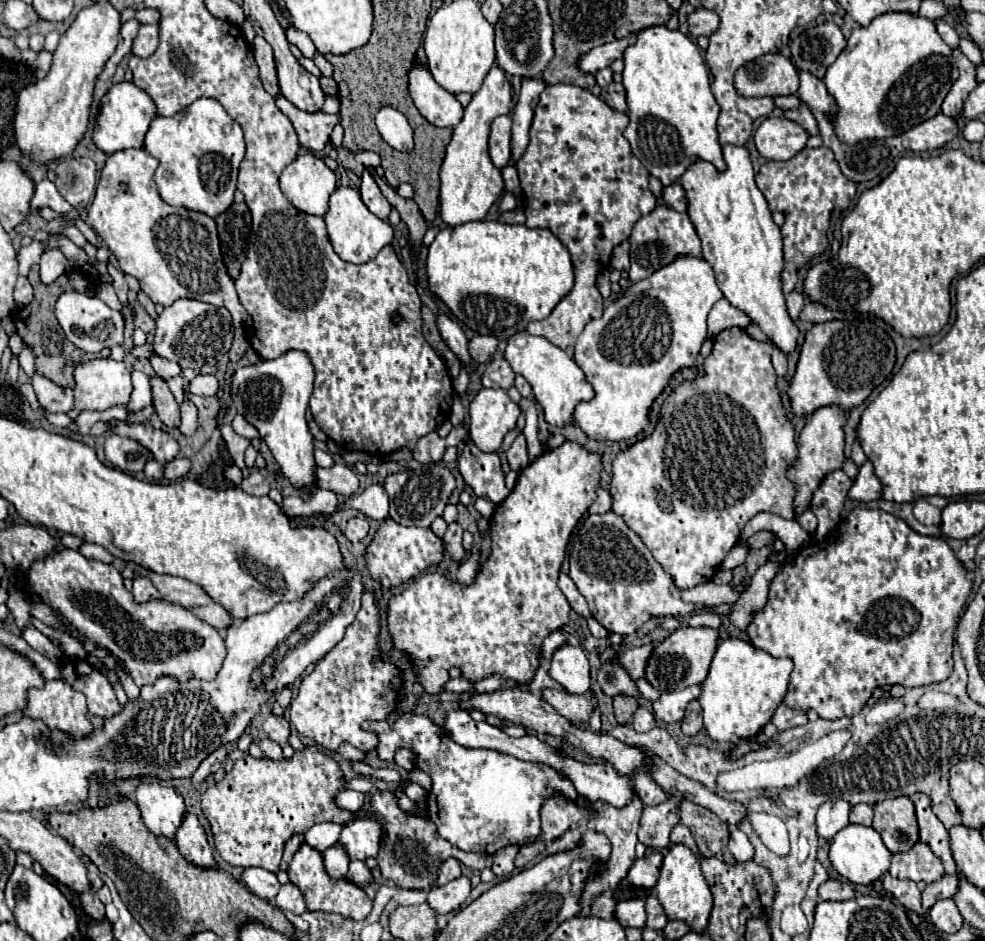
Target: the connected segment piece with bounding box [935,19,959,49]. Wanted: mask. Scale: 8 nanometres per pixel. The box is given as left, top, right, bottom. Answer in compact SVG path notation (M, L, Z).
M935 21L935 25L937 25L937 31L939 31L939 35L941 35L941 39L951 47L951 49L957 49L957 31L949 25L949 23L945 23L945 21Z

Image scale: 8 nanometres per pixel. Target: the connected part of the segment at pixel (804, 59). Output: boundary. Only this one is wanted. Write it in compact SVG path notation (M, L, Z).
M833 21L811 27L791 41L791 61L799 71L811 71L817 79L823 79L827 67L835 63L845 47L845 37Z

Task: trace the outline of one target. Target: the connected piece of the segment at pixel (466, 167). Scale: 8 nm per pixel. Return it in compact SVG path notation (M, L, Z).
M495 61L485 81L477 93L473 93L471 103L465 107L465 115L461 123L453 131L453 139L447 145L447 155L443 159L439 179L439 213L447 227L457 227L469 221L483 221L489 207L499 199L503 193L503 179L501 171L493 167L489 153L487 153L487 139L489 139L489 125L497 115L507 115L511 107L511 83L505 71Z

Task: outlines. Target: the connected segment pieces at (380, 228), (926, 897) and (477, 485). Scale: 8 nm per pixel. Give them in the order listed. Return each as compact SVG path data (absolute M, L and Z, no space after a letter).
M337 187L335 193L329 199L329 211L325 213L325 223L327 223L327 231L329 231L329 241L335 249L335 253L347 261L347 263L367 263L371 259L377 257L377 253L385 247L391 245L393 241L393 227L375 217L361 201L359 191L351 189L351 187Z
M945 873L939 881L927 885L927 889L923 891L923 909L929 911L935 905L935 901L955 897L957 889L959 889L959 877Z
M467 441L457 459L457 465L465 483L477 497L501 503L509 495L497 453L483 453L473 445L473 441Z

